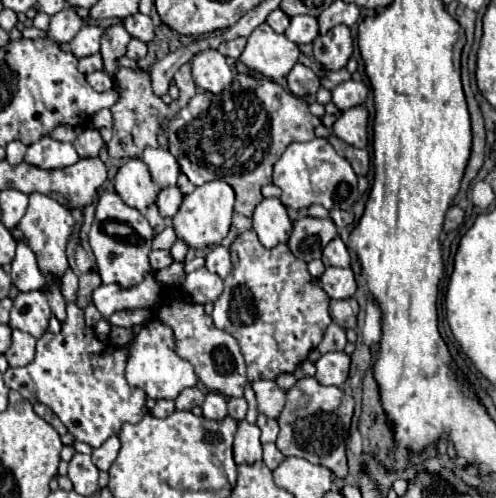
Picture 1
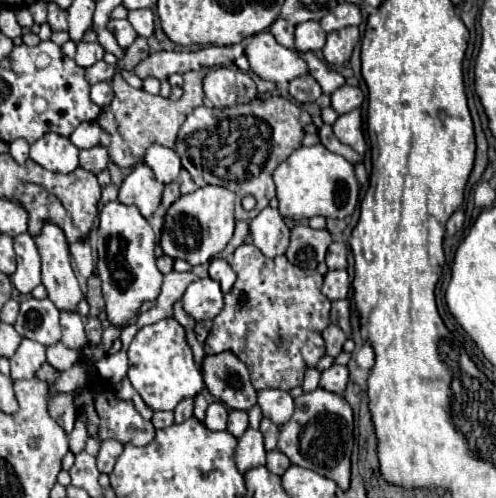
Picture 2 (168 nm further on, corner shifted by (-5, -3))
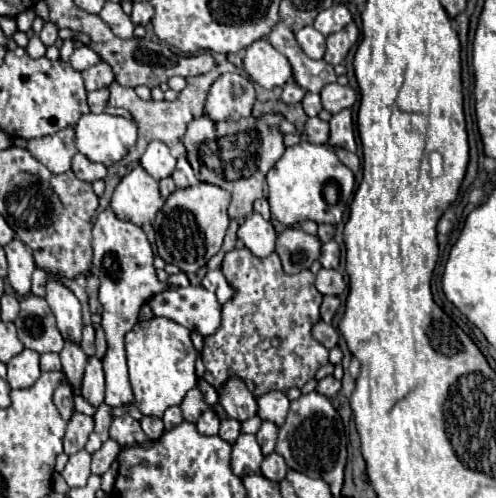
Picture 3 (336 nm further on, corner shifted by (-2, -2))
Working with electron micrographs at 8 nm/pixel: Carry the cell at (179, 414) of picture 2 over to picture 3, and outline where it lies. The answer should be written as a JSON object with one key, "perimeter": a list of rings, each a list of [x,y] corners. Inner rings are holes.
{"perimeter":[[[170,406],[170,408],[164,412],[162,420],[164,420],[164,426],[166,426],[166,430],[172,430],[174,426],[182,424],[182,422],[184,422],[184,416],[182,416],[182,410],[180,410],[180,406]]]}

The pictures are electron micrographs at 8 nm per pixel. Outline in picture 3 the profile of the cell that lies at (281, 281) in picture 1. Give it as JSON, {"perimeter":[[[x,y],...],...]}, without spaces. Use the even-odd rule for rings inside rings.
{"perimeter":[[[234,248],[226,254],[222,262],[222,272],[230,286],[234,288],[234,296],[222,306],[222,326],[218,334],[204,338],[202,360],[206,366],[204,378],[214,386],[220,388],[228,376],[240,376],[248,390],[258,398],[270,390],[288,392],[290,388],[302,388],[310,378],[314,378],[316,370],[328,362],[328,350],[312,338],[312,326],[320,320],[320,304],[322,294],[318,294],[314,286],[314,274],[310,270],[302,270],[298,274],[286,274],[282,270],[278,254],[270,254],[266,258],[254,256],[248,248]],[[278,336],[280,346],[272,348],[270,340]]]}

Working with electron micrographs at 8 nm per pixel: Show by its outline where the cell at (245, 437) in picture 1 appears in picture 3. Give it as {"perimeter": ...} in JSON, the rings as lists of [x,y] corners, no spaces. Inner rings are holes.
{"perimeter":[[[240,434],[232,446],[232,470],[236,476],[258,474],[262,462],[262,450],[254,434]]]}

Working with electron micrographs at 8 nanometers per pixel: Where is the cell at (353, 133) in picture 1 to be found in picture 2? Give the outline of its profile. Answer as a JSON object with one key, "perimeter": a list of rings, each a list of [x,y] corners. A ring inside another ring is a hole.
{"perimeter":[[[359,109],[339,115],[337,121],[333,123],[333,133],[337,135],[337,139],[341,143],[353,147],[359,155],[365,153],[367,145],[365,145],[365,137],[363,137],[363,129],[361,129],[361,111]]]}

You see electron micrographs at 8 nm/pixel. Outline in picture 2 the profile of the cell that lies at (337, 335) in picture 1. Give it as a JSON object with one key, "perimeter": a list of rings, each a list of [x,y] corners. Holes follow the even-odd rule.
{"perimeter":[[[329,325],[323,329],[323,339],[325,339],[325,347],[327,347],[327,355],[337,357],[341,353],[341,347],[347,339],[347,335],[337,327],[337,325]]]}

